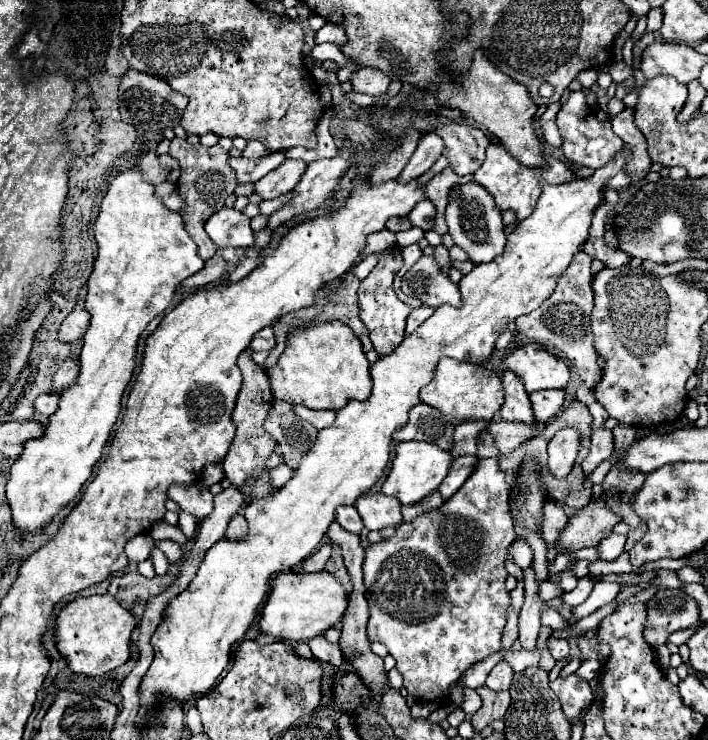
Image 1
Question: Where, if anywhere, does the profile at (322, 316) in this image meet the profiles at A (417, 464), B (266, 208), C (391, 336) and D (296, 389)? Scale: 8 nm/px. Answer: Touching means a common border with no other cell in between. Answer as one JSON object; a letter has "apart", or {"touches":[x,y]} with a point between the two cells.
{"A":"apart","B":"apart","C":{"touches":[360,318]},"D":{"touches":[319,323]}}

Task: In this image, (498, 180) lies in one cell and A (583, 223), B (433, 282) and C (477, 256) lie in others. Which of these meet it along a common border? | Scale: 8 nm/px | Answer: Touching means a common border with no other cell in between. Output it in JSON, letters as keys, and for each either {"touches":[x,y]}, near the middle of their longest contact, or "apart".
{"A":{"touches":[541,193]},"B":"apart","C":{"touches":[490,194]}}

